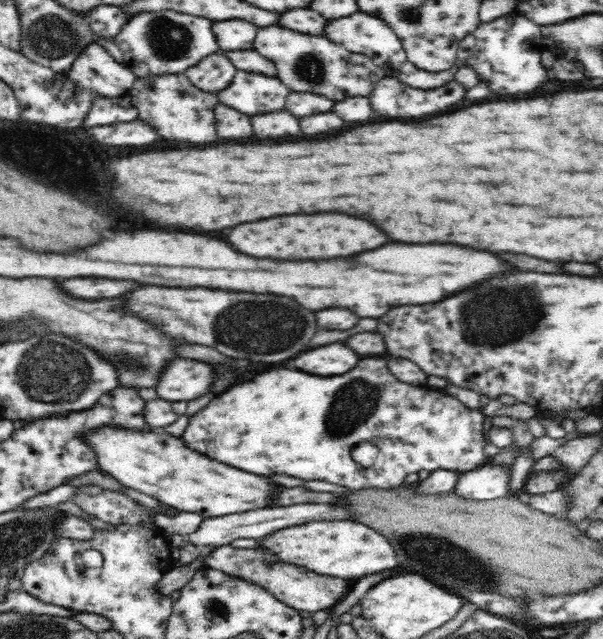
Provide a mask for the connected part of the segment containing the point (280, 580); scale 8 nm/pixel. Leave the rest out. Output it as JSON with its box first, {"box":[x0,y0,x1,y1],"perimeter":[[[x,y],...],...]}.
{"box":[205,545,354,611],"perimeter":[[[223,545],[214,548],[214,551],[205,557],[205,567],[223,571],[228,575],[251,581],[252,583],[268,590],[276,599],[288,604],[298,611],[330,611],[353,588],[354,581],[318,575],[308,568],[297,565],[284,565],[284,562],[266,563],[266,553],[256,548],[238,548]]]}

